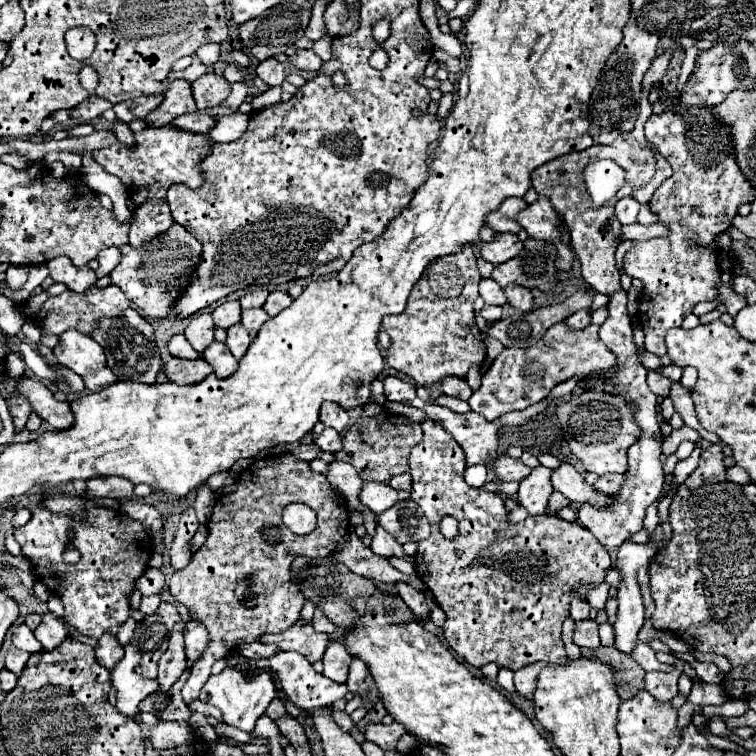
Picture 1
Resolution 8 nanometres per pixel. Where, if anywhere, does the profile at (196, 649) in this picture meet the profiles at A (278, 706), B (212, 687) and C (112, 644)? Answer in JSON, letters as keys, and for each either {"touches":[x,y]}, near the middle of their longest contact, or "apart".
{"A":"apart","B":"apart","C":"apart"}

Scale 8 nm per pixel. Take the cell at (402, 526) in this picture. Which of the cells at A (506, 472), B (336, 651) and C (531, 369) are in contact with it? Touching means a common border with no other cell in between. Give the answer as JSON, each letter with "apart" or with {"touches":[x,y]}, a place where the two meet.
{"A":"apart","B":"apart","C":"apart"}

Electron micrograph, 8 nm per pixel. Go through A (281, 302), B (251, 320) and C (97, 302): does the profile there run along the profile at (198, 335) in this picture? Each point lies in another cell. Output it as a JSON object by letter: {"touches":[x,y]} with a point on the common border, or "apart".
{"A":"apart","B":"apart","C":"apart"}

